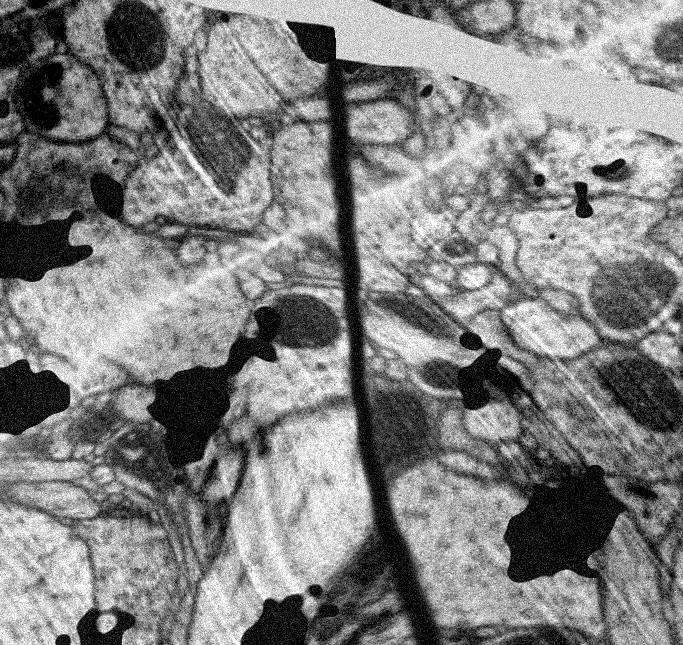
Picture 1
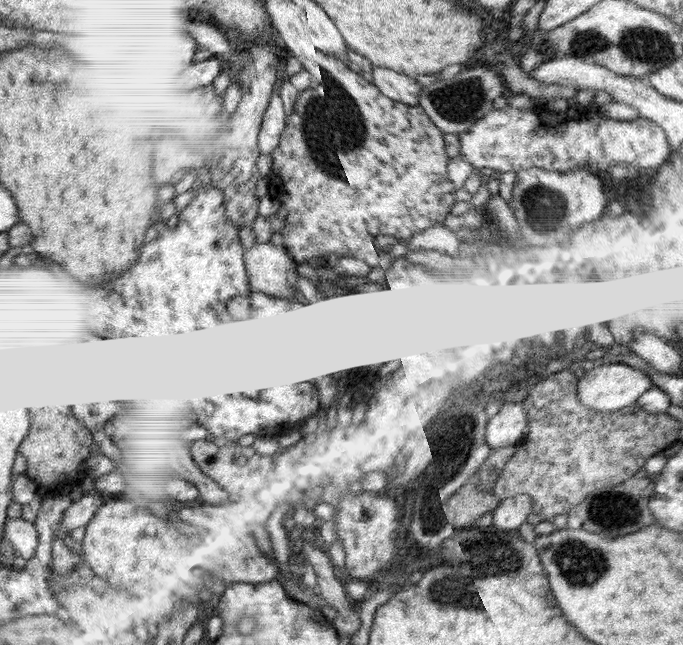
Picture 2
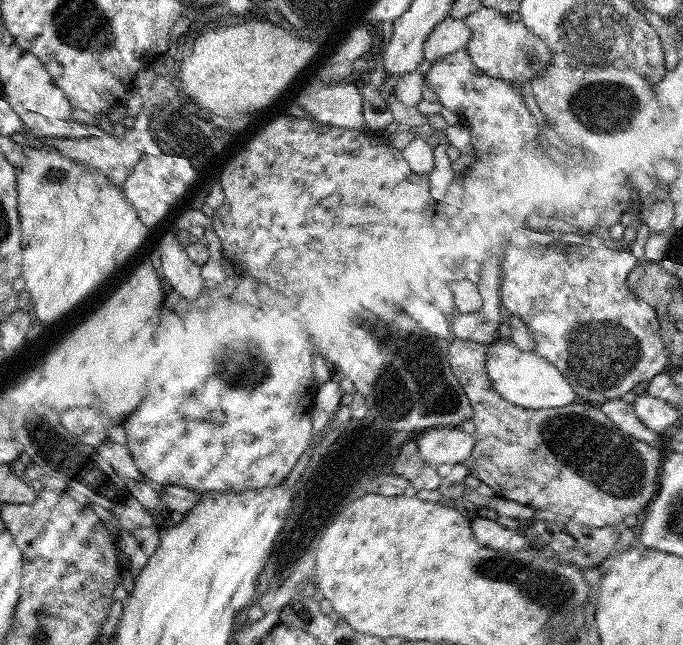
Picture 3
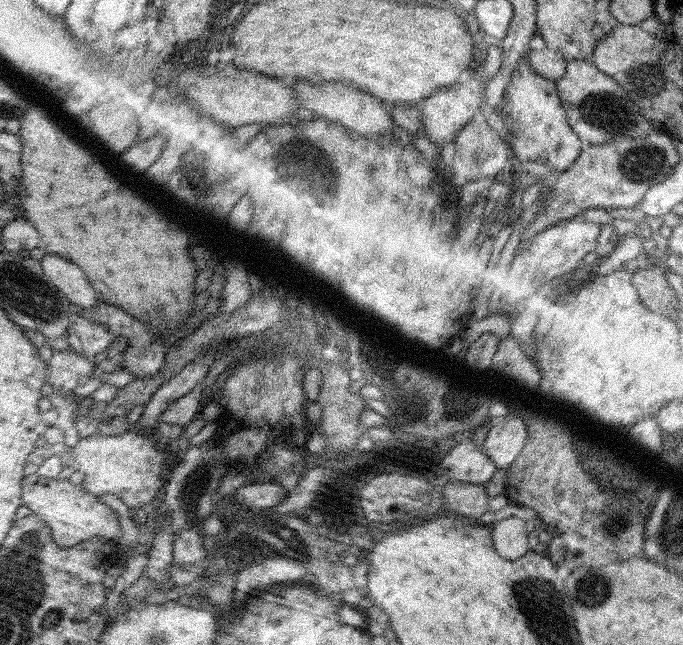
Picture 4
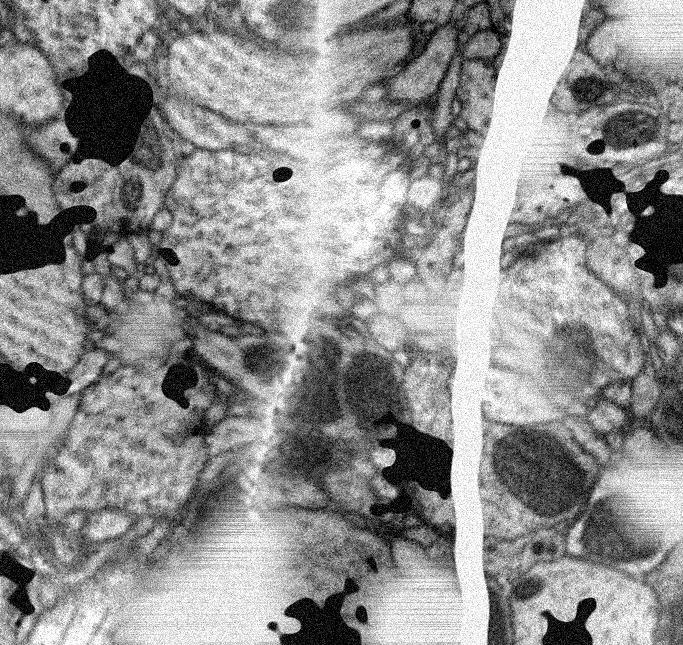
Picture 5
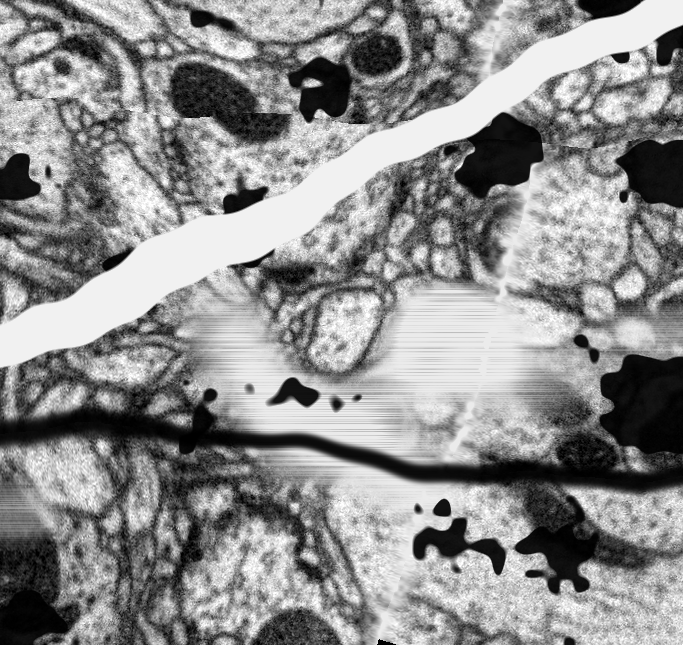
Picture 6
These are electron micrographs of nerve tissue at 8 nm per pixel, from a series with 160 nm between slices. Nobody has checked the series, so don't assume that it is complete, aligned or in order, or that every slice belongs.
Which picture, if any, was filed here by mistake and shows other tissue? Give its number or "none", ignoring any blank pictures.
none

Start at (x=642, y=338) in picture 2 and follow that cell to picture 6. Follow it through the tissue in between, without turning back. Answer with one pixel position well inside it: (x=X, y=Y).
(x=598, y=305)

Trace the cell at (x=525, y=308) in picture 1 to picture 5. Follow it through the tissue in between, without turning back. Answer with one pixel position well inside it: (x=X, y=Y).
(x=503, y=397)

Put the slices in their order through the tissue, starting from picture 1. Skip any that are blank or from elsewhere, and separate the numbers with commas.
1, 3, 5, 4, 6, 2

